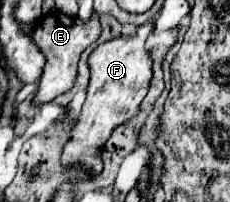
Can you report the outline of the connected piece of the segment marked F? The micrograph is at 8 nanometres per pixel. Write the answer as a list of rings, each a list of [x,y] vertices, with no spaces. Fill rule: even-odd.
[[[152,21],[138,27],[138,33],[134,37],[118,37],[108,43],[98,45],[90,57],[90,87],[86,101],[82,105],[82,111],[78,117],[74,117],[76,125],[72,131],[72,139],[64,147],[64,163],[76,165],[82,163],[84,169],[92,169],[94,173],[102,171],[100,159],[96,159],[96,151],[100,151],[100,143],[108,139],[108,135],[118,127],[120,123],[132,119],[140,111],[140,103],[144,101],[148,93],[148,85],[152,79],[152,59],[148,51],[144,49],[146,37],[152,31]]]

